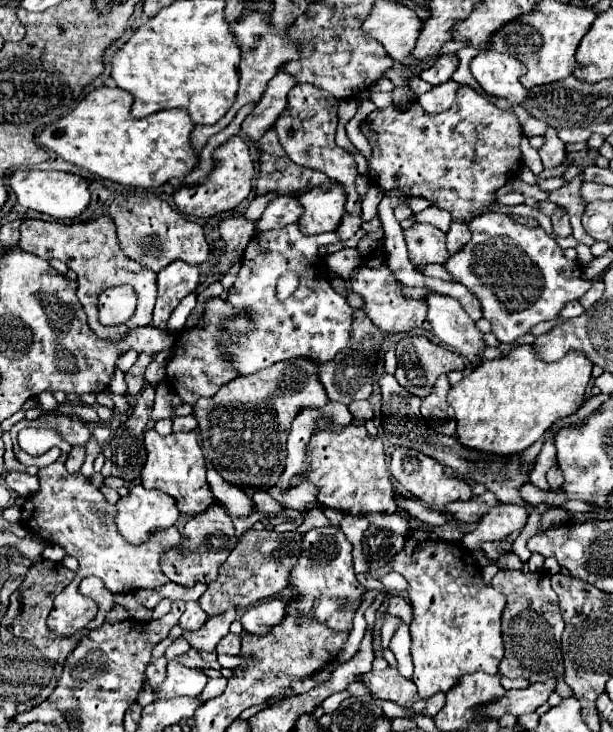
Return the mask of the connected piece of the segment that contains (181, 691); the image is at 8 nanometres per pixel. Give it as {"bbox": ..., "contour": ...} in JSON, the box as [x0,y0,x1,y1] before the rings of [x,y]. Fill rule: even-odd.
{"bbox":[155,659,209,699],"contour":[[[173,659],[167,665],[165,683],[159,689],[155,689],[155,699],[165,699],[173,695],[199,695],[205,689],[207,681],[209,677],[203,669],[185,667],[179,659]]]}

